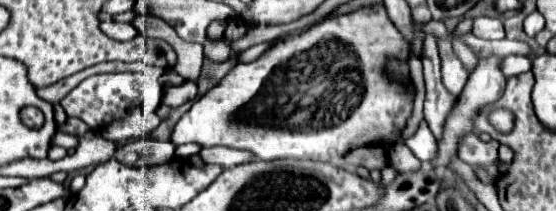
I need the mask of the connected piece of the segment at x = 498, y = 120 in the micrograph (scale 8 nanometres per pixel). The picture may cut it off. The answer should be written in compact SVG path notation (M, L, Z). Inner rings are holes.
M499 107L499 109L493 109L493 111L491 111L489 121L491 121L491 125L493 125L499 133L509 133L509 131L513 129L515 117L513 117L513 113L511 113L509 109Z

